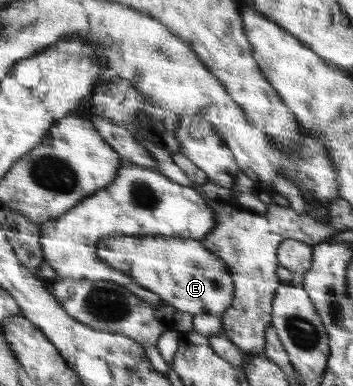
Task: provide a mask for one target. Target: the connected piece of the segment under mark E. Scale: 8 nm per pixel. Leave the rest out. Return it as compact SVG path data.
M161 235L109 236L98 242L101 260L117 272L132 275L137 284L159 294L166 304L191 315L221 316L232 305L235 283L232 274L216 254L197 239Z

